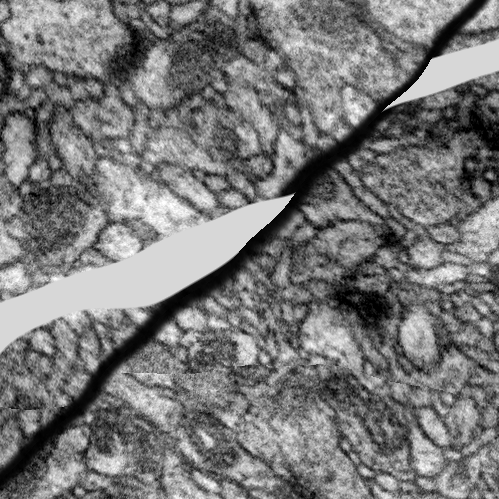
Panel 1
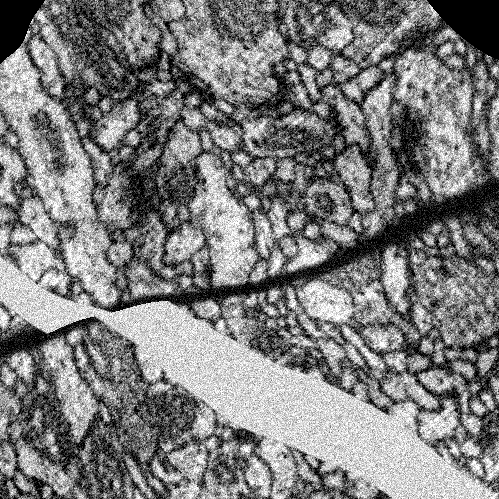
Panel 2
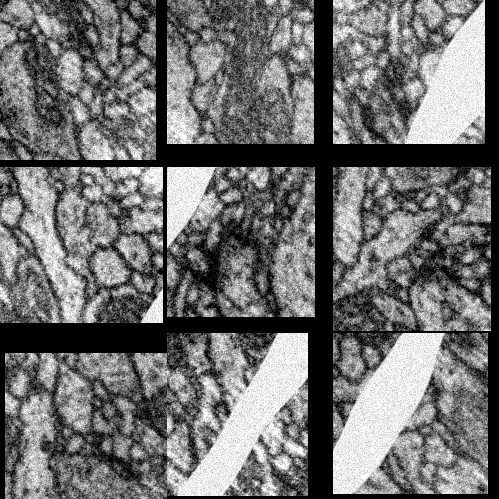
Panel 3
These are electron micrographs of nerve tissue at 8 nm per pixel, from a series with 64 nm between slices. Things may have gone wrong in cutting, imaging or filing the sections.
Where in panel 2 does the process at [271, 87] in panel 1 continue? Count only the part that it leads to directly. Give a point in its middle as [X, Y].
[350, 115]

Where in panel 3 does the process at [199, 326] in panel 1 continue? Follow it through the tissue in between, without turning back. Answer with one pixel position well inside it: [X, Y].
[135, 250]

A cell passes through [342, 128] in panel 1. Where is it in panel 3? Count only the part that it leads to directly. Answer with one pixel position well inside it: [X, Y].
[47, 371]

